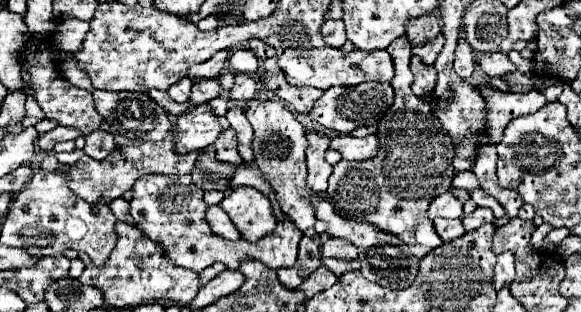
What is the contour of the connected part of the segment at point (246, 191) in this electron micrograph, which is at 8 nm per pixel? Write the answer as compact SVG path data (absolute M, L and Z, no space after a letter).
M239 186L227 192L219 206L227 212L241 238L249 242L257 242L275 230L277 218L273 214L271 202L265 194L251 186Z

